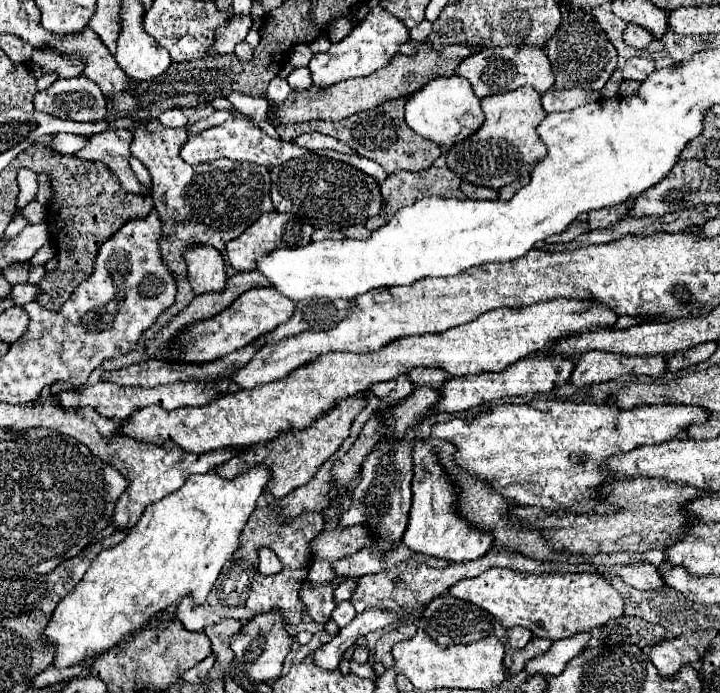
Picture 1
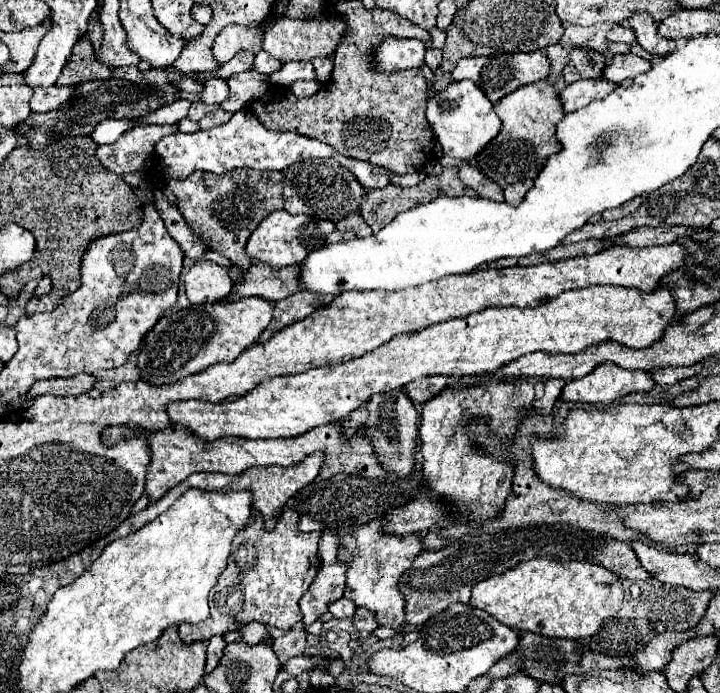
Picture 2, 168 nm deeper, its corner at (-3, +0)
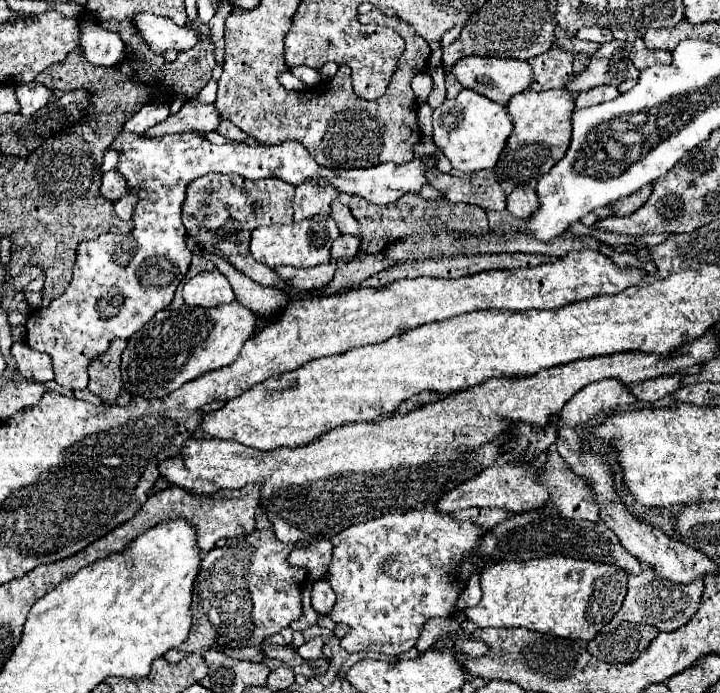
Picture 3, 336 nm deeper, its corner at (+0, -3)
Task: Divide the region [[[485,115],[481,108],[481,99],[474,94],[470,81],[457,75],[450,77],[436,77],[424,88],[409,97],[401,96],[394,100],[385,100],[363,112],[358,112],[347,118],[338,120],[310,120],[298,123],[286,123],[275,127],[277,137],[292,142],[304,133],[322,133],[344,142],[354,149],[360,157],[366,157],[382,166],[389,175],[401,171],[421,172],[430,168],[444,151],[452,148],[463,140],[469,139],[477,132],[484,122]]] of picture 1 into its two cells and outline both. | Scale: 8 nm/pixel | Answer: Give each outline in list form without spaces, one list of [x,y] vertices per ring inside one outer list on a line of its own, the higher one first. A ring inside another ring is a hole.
[[[457,75],[436,77],[414,95],[407,97],[405,104],[406,124],[444,151],[473,136],[482,127],[484,119],[481,99],[474,94],[470,81]]]
[[[406,96],[394,100],[385,100],[363,112],[358,112],[347,118],[338,120],[310,120],[298,123],[286,123],[275,127],[277,137],[292,142],[304,133],[322,133],[344,142],[354,149],[360,157],[366,157],[382,166],[389,175],[401,171],[421,172],[430,168],[444,150],[431,140],[426,140],[414,132],[405,122]]]

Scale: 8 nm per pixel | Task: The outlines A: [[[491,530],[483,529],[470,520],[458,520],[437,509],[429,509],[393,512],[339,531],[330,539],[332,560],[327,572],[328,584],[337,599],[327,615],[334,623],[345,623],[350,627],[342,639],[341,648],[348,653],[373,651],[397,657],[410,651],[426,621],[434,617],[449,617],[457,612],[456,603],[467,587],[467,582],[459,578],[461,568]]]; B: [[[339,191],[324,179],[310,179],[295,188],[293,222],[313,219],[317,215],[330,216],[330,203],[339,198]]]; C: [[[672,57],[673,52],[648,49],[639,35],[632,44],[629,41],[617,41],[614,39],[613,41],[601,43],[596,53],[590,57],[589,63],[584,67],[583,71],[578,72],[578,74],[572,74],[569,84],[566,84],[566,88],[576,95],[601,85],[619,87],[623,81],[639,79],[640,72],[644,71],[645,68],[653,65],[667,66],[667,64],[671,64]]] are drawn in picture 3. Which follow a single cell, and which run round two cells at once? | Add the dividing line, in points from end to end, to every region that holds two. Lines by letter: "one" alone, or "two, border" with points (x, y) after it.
A: one
B: one
C: two, border (631, 44), (628, 57), (639, 72)

